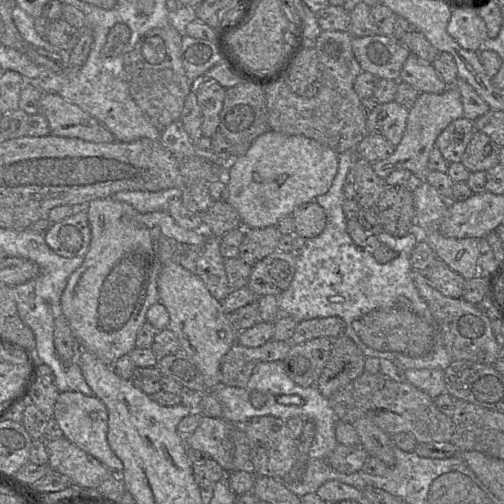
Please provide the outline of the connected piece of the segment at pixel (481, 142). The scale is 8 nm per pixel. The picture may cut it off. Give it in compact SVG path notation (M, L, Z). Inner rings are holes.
M475 130L461 162L470 172L487 172L500 163L500 149L488 135Z

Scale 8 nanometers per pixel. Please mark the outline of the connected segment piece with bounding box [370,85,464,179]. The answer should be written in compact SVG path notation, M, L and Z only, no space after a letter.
M453 86L441 93L420 92L415 103L409 109L406 128L400 143L395 147L393 154L385 160L370 163L376 175L386 179L397 170L409 170L423 176L427 171L428 159L436 147L436 140L442 131L454 120L463 116L463 103L459 90Z

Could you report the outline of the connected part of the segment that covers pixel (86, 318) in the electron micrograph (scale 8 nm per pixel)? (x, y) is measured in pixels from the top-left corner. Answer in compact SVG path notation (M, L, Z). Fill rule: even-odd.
M112 198L96 199L85 207L91 225L91 242L84 261L68 278L61 295L61 311L66 317L79 347L112 365L135 348L138 330L146 322L148 308L159 302L158 278L162 268L177 263L194 273L197 258L203 251L208 234L186 230L167 211L140 213L126 202Z

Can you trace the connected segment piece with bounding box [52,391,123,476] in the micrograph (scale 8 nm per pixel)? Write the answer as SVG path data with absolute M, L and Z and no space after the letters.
M75 391L60 392L54 404L52 417L62 430L64 438L96 458L112 474L120 476L123 471L123 464L113 453L107 442L108 412L99 398L95 395L85 396L81 392Z

